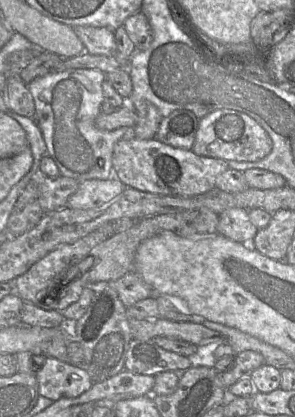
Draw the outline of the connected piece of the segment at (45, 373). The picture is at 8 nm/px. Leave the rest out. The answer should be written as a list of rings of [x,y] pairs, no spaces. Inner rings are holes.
[[[47,357],[36,377],[39,395],[52,401],[76,398],[93,385],[86,370],[53,357]]]

